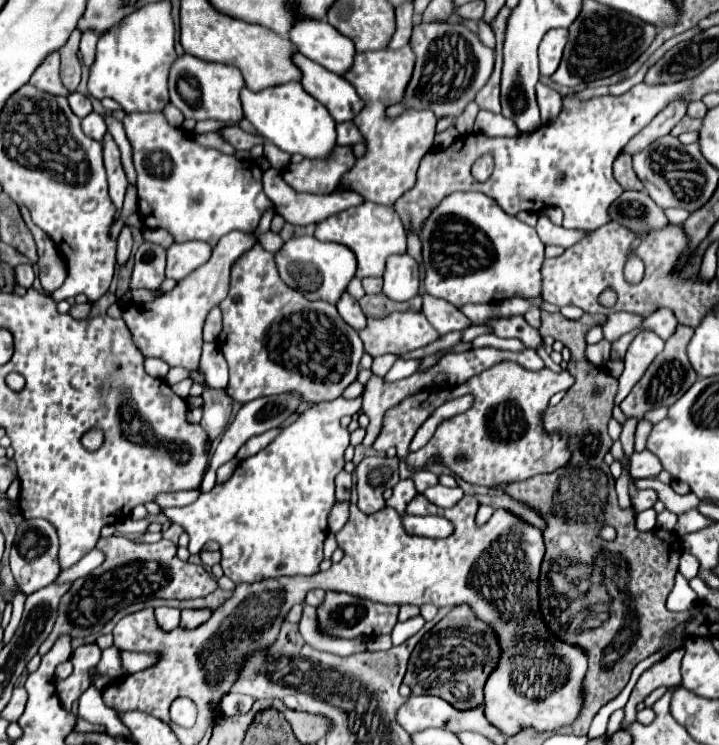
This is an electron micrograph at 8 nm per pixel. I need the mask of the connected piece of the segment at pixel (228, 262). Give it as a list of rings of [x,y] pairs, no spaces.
[[[232,231],[232,235],[224,235],[220,243],[214,247],[212,259],[192,271],[186,279],[178,281],[178,285],[156,297],[148,303],[132,303],[124,309],[122,319],[126,327],[130,329],[132,341],[136,341],[136,347],[140,347],[140,353],[148,357],[156,357],[166,361],[170,367],[184,367],[188,371],[198,369],[200,353],[202,353],[202,327],[206,321],[206,315],[212,307],[218,307],[220,301],[228,295],[230,287],[230,269],[244,255],[256,245],[256,237],[244,235],[244,231]]]

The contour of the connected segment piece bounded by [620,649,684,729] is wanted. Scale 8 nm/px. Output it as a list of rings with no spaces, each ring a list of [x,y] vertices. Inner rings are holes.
[[[674,649],[670,655],[666,655],[662,661],[658,661],[654,667],[650,667],[648,671],[642,673],[642,677],[638,679],[636,687],[632,689],[632,695],[624,707],[624,721],[620,725],[620,729],[628,729],[628,723],[634,723],[634,709],[638,703],[642,703],[650,691],[654,691],[656,687],[664,685],[664,687],[676,687],[680,685],[680,661],[684,657],[682,649]]]

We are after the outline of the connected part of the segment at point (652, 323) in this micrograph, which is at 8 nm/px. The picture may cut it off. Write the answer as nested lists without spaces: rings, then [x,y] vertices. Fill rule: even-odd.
[[[660,309],[660,311],[652,313],[650,317],[646,317],[646,319],[642,321],[642,325],[640,325],[640,327],[636,327],[636,329],[632,331],[632,335],[636,335],[636,333],[640,333],[640,331],[648,329],[648,331],[652,331],[652,333],[660,335],[660,337],[666,341],[668,337],[672,337],[672,335],[674,335],[676,325],[678,325],[678,321],[674,319],[674,313],[672,313],[672,311],[668,311],[668,309]]]

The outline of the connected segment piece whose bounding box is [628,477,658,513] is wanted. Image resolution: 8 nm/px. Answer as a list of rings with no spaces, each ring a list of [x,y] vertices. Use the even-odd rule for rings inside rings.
[[[628,477],[628,479],[630,479],[628,491],[630,491],[630,499],[632,499],[632,505],[630,505],[630,507],[632,507],[636,513],[642,513],[642,511],[650,509],[650,507],[656,503],[656,499],[658,499],[656,491],[652,491],[652,489],[642,491],[642,489],[638,489],[638,487],[634,485],[632,477]]]

